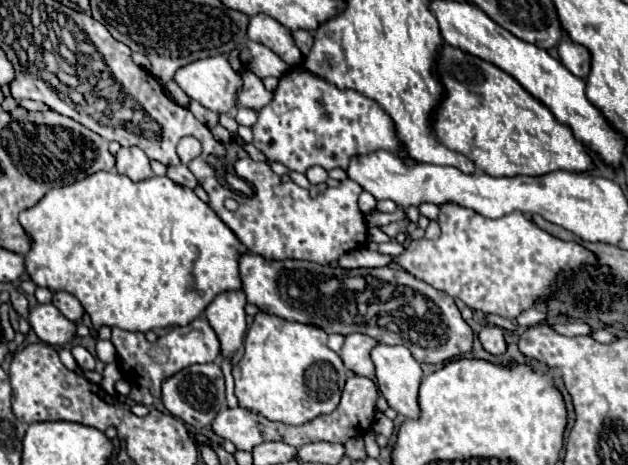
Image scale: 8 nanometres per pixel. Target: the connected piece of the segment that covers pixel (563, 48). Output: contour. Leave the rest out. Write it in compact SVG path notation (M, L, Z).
M562 38L560 44L558 44L558 56L560 56L560 62L578 78L586 80L588 72L590 72L590 54L584 46L580 44L574 44L572 40L568 38Z

